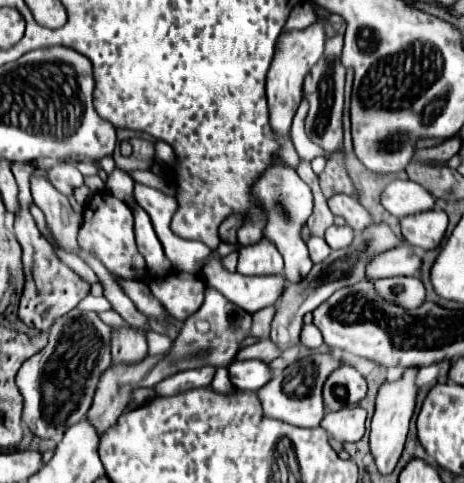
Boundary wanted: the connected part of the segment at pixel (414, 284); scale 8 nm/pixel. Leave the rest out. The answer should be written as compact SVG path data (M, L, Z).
M408 276L382 278L382 280L374 280L372 284L384 300L394 302L402 308L406 308L406 306L418 308L426 300L426 288L424 288L422 280L416 278L416 276L410 276L410 278Z

